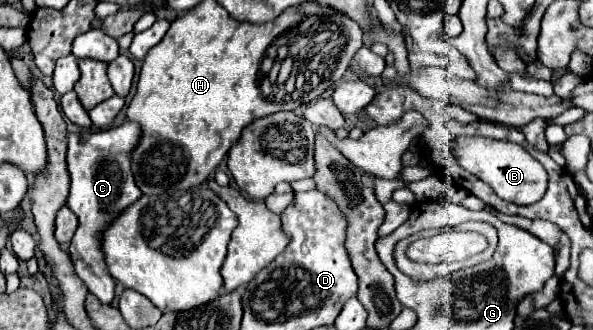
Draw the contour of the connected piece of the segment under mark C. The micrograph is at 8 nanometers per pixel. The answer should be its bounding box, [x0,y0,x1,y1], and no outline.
[67,122,141,304]

